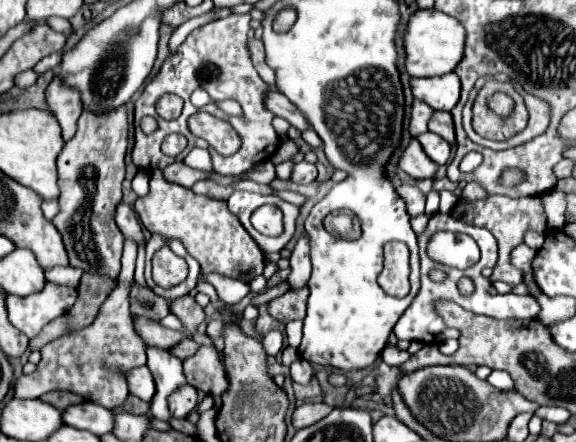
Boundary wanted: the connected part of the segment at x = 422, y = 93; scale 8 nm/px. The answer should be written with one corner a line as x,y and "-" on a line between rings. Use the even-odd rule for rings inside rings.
454,72
436,78
412,78
412,94
434,110
450,112
460,100
460,78

